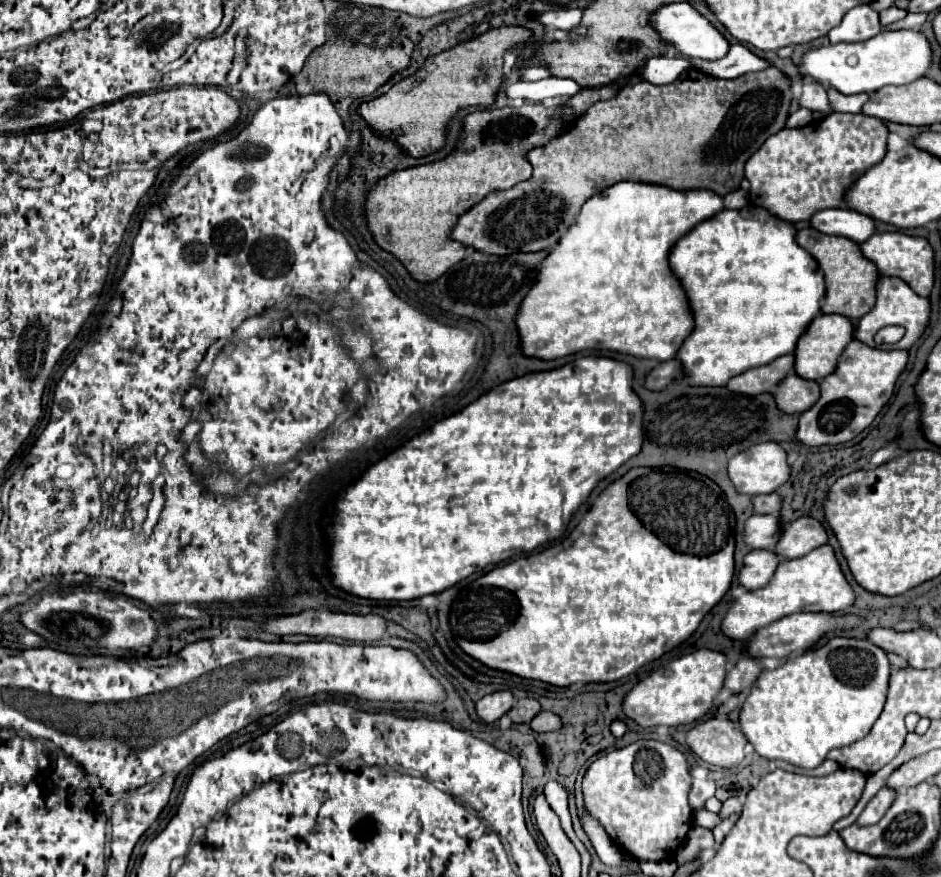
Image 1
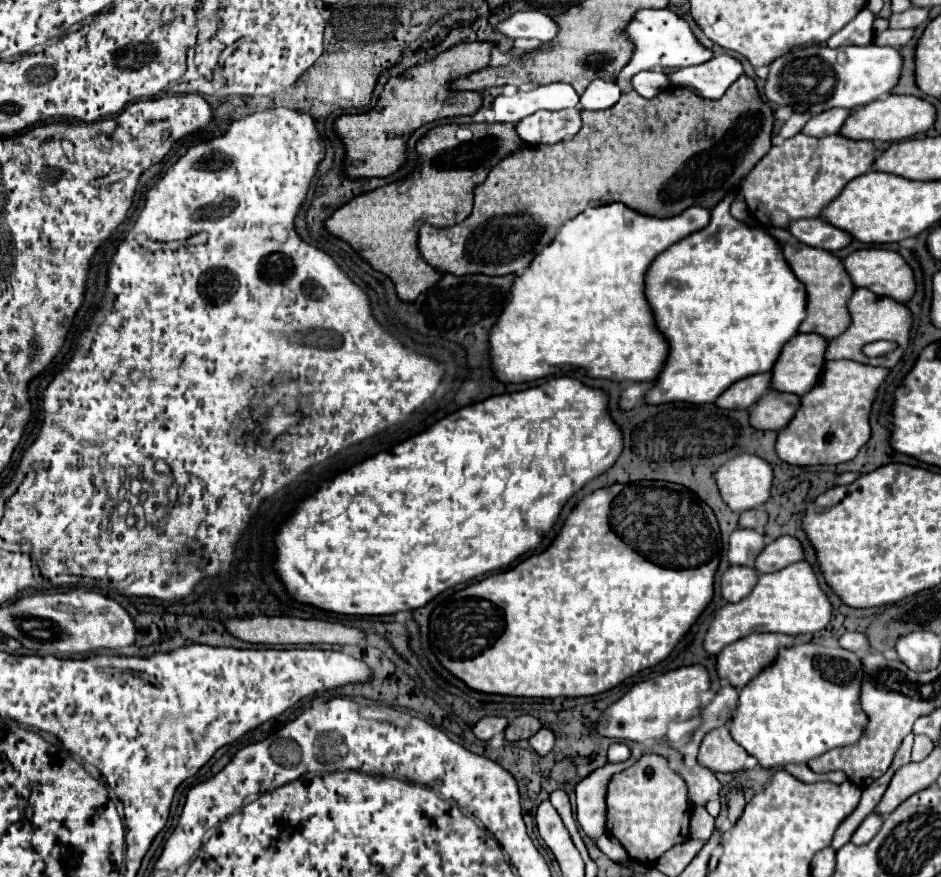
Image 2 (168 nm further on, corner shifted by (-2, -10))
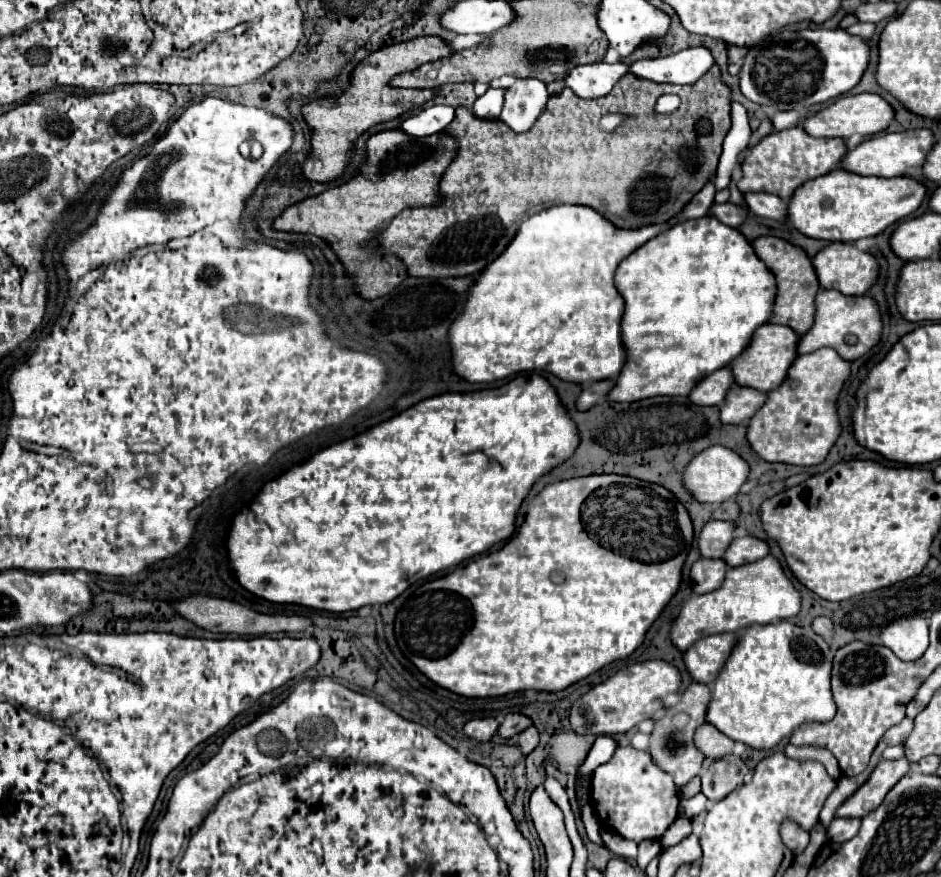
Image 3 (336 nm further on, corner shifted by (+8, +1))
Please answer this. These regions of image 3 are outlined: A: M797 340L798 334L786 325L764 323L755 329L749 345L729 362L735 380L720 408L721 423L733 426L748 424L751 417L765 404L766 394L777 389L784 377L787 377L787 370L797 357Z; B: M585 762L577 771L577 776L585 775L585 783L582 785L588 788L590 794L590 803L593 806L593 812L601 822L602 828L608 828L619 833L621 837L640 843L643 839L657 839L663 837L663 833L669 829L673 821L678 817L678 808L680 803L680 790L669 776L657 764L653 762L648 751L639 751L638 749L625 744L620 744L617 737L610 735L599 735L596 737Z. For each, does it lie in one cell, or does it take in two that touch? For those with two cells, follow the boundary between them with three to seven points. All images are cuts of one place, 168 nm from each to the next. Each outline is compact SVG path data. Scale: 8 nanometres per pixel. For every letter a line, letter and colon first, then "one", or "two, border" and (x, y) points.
A: two, border (733, 384), (749, 386), (766, 393)
B: two, border (619, 743), (612, 755), (594, 771), (588, 788)

